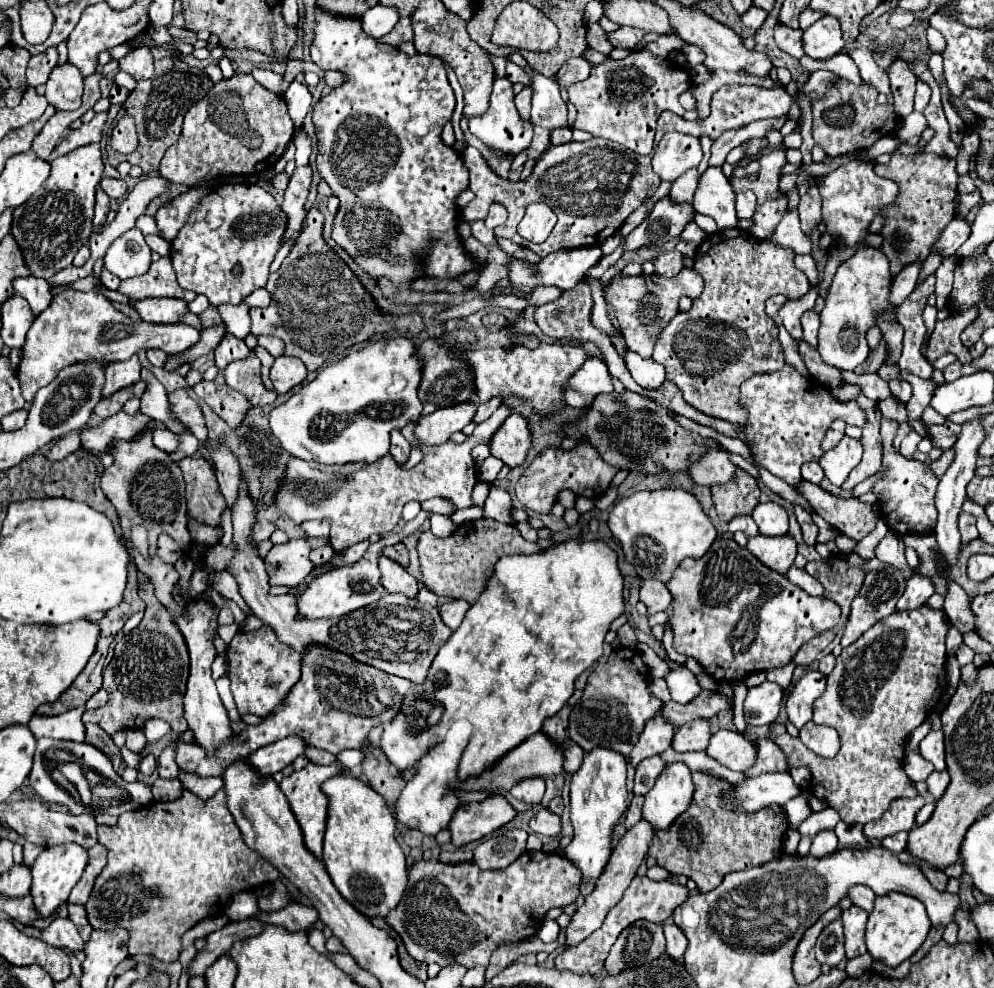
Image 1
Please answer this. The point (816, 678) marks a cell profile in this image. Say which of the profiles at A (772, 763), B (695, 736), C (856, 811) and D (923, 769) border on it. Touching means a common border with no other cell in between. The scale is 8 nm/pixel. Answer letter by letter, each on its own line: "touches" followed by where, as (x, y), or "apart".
A: apart
B: apart
C: touches (819, 696)
D: apart

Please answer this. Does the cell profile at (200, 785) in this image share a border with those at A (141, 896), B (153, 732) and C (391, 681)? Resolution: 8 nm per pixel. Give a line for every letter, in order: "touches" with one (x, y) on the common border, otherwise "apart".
A: touches (199, 796)
B: apart
C: touches (200, 775)

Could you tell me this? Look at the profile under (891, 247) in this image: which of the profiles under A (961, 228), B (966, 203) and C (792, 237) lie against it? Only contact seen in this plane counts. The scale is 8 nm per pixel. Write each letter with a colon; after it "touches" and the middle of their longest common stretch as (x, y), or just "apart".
A: touches (941, 233)
B: touches (955, 205)
C: apart

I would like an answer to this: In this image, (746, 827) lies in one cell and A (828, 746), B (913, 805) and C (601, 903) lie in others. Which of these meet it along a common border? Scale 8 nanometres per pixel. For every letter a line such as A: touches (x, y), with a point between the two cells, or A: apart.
A: apart
B: apart
C: touches (650, 842)

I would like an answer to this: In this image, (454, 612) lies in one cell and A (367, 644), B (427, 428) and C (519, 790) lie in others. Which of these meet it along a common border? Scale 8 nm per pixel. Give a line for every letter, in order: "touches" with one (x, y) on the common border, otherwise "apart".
A: touches (442, 620)
B: apart
C: apart

